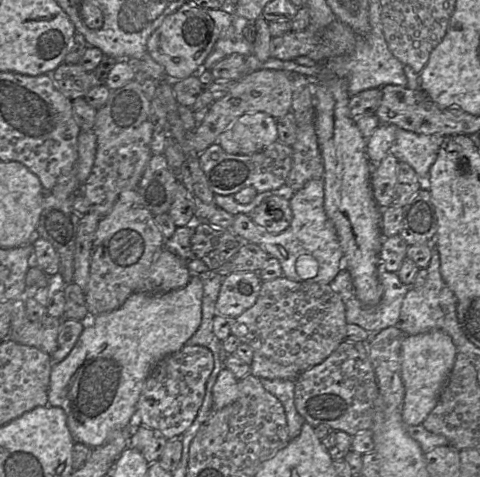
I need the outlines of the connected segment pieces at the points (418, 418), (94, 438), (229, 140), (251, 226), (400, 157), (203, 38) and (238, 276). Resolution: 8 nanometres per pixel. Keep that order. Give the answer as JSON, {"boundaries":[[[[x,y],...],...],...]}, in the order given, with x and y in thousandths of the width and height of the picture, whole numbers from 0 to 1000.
{"boundaries":[[[[904,692],[848,702],[835,723],[835,790],[844,813],[838,885],[846,893],[877,891],[910,849],[942,780],[952,732],[940,706]]],[[[398,579],[394,593],[369,608],[360,608],[338,616],[313,616],[296,612],[275,614],[258,633],[258,637],[227,656],[200,662],[194,673],[185,673],[165,704],[150,736],[129,757],[110,761],[104,782],[104,801],[100,816],[100,849],[113,853],[127,853],[140,874],[140,891],[156,927],[173,929],[188,939],[210,935],[219,929],[223,918],[242,901],[263,897],[269,887],[281,878],[281,864],[285,860],[285,843],[302,801],[315,784],[319,771],[348,744],[373,736],[398,704],[410,694],[419,677],[421,665],[421,623],[423,595],[415,581]]],[[[550,235],[513,237],[452,289],[477,323],[519,325],[548,314],[579,294],[577,254]]],[[[673,373],[646,377],[631,394],[613,407],[604,407],[602,426],[610,451],[608,463],[602,476],[581,491],[556,486],[552,478],[531,470],[513,449],[485,451],[488,465],[475,482],[502,503],[502,514],[510,509],[535,512],[563,539],[579,543],[590,566],[590,579],[602,587],[625,593],[688,595],[715,558],[717,532],[700,482],[675,440]]],[[[829,266],[813,321],[831,340],[852,344],[877,377],[892,377],[896,352],[929,289],[915,281],[869,281]]],[[[388,4],[369,23],[350,31],[335,52],[313,73],[304,92],[306,109],[325,130],[342,140],[346,161],[356,170],[385,166],[404,157],[410,145],[423,136],[458,73],[483,50],[488,40],[490,34],[479,23],[477,8],[471,17],[435,19]]],[[[492,570],[467,581],[448,642],[450,660],[494,667],[531,637],[546,593],[535,570]]]]}

